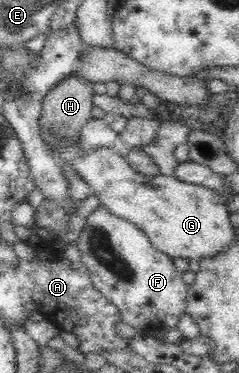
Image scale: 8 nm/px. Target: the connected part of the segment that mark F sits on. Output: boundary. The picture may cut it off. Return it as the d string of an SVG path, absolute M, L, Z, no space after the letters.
M101 204L88 216L87 222L76 240L76 245L93 286L104 297L108 297L108 301L116 305L116 309L120 311L120 320L141 332L167 331L177 326L187 306L188 290L184 284L183 273L174 267L174 260L171 257L152 247L150 239L136 225L132 225L126 219L116 217Z

